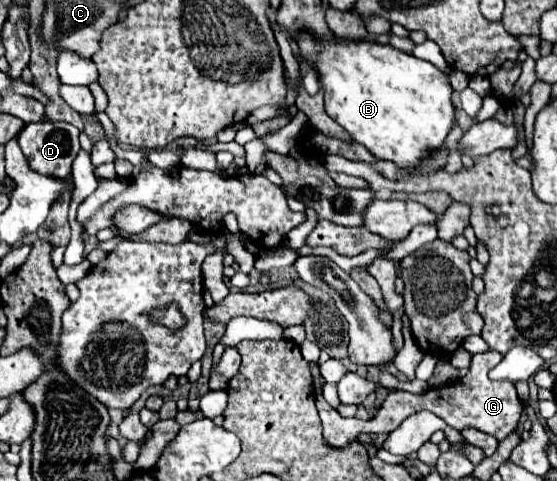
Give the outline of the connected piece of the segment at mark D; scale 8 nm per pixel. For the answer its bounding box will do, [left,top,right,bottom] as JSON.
[19,121,79,177]

